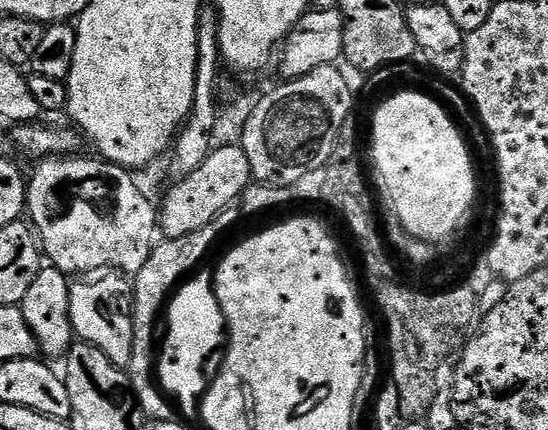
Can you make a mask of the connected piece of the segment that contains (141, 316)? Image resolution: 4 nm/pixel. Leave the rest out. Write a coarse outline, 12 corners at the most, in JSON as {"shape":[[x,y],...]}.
{"shape":[[251,182],[236,207],[198,232],[155,243],[136,273],[135,337],[153,334],[172,291],[197,269],[238,210],[286,206],[276,184]]}

